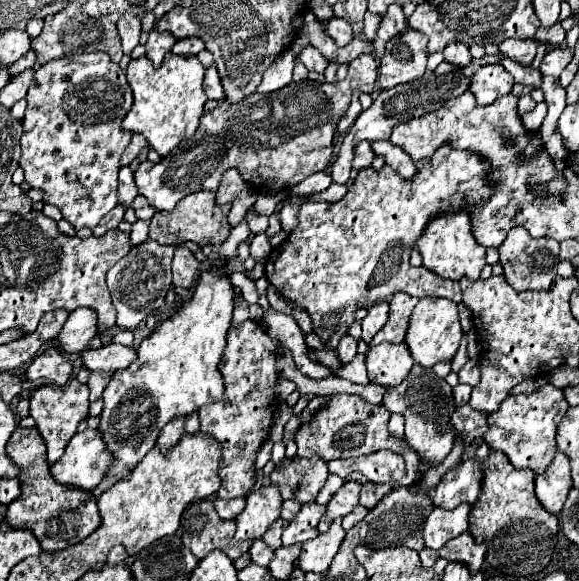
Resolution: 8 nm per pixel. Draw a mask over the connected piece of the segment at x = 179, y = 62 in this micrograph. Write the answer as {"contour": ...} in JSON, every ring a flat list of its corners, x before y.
{"contour":[[169,52,161,68,153,68,147,56,131,60,127,68,127,80,135,102,121,126,127,132,143,134,159,156,169,154,181,140,191,138,199,126,199,118,203,116,203,106,207,102,203,78,205,68,197,56,175,56]]}

